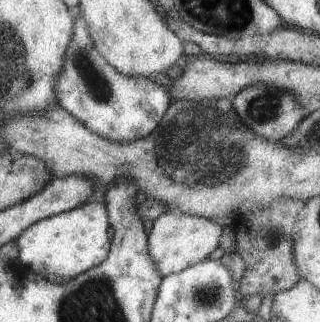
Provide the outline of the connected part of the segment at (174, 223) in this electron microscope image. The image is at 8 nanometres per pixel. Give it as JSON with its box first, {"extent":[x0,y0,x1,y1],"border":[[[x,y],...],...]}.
{"extent":[146,211,221,278],"border":[[[178,211],[164,212],[152,220],[152,225],[146,232],[148,257],[161,278],[178,273],[201,262],[219,247],[220,234],[221,227],[208,218]]]}

